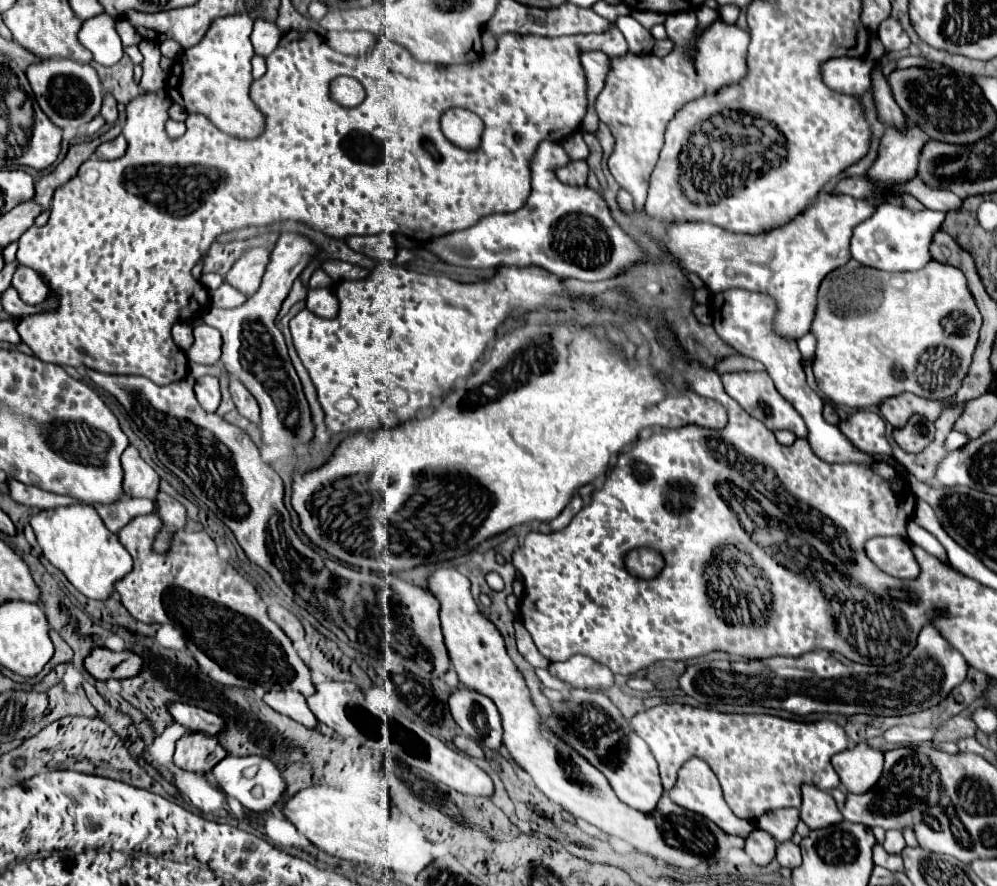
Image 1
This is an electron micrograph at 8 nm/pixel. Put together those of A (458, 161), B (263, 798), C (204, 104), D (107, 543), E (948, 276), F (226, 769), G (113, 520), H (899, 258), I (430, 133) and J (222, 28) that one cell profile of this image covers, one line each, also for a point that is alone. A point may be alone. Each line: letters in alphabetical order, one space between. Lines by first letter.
A I
B F
C J
D
E
G
H

